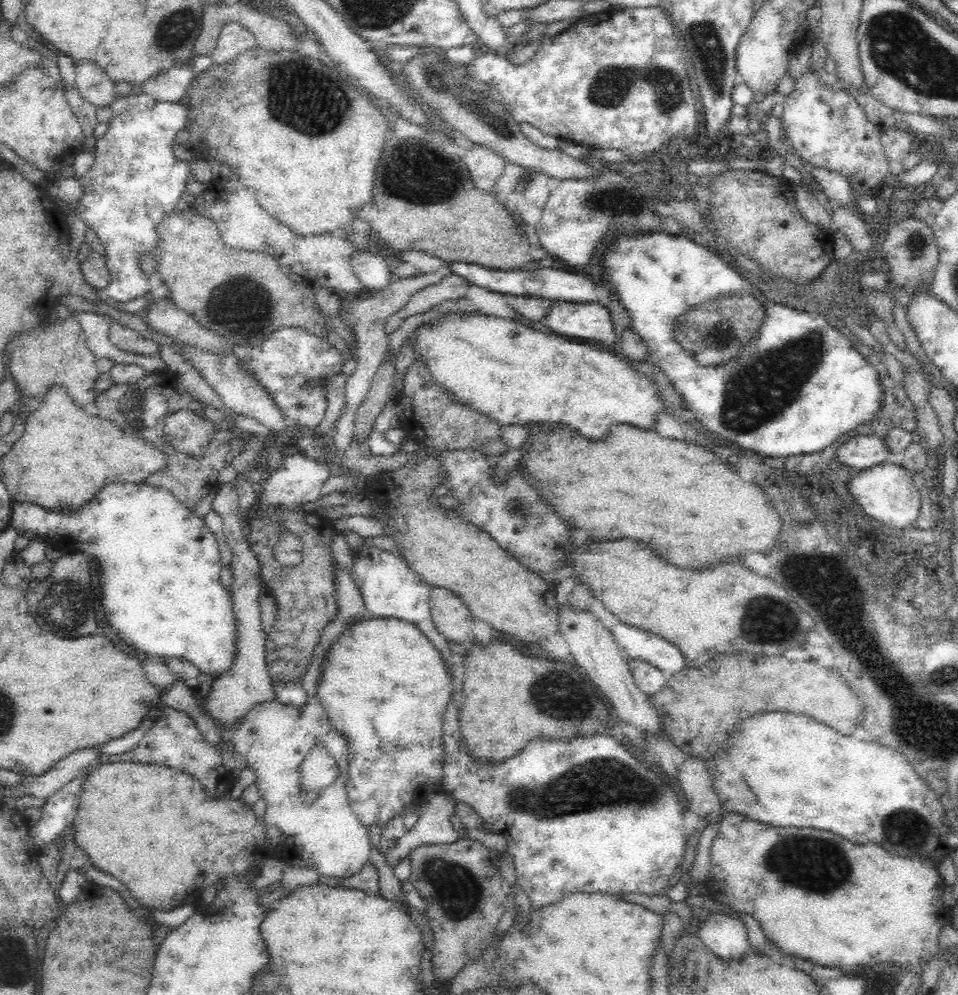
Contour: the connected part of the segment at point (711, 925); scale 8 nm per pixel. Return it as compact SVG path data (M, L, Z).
M702 913L697 934L706 948L726 962L743 959L752 951L746 925L736 917Z

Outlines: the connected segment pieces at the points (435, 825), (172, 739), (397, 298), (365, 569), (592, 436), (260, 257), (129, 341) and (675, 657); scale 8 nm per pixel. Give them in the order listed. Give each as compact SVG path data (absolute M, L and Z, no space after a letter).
M432 794L426 799L428 806L421 812L413 828L398 839L394 848L386 849L384 857L391 868L418 846L451 844L463 839L450 822L450 814L458 801L448 794Z
M166 707L153 725L147 730L138 746L133 750L116 755L102 755L100 762L142 762L159 764L192 775L202 783L210 797L219 798L228 794L230 786L235 782L235 774L226 769L222 763L220 752L202 737L196 723L188 714Z
M448 264L440 267L438 270L431 273L422 273L415 277L408 277L399 279L397 281L390 281L390 284L385 289L378 291L370 298L358 299L352 296L341 296L338 317L348 325L348 329L354 333L354 342L356 344L357 352L355 356L356 367L355 372L348 378L345 386L344 404L341 408L342 415L340 420L334 427L332 436L327 438L328 444L332 448L336 448L340 454L343 454L349 447L354 436L354 422L356 422L356 410L361 402L366 400L370 386L377 374L377 369L383 362L383 357L387 352L388 334L385 331L384 325L386 319L393 314L396 314L409 300L413 294L416 294L422 288L430 286L434 282L438 282L441 278L450 273Z
M363 537L362 546L358 550L352 550L352 556L351 575L362 593L362 600L370 613L370 618L399 618L414 624L426 634L432 645L443 656L448 670L452 672L454 684L462 684L465 657L450 648L449 640L439 633L433 623L430 610L432 586L418 578L402 555L366 544Z
M462 313L441 320L418 328L417 356L424 357L433 380L446 389L459 406L469 406L502 426L560 422L572 426L588 440L604 440L614 424L652 428L659 418L657 415L666 410L666 401L660 398L653 378L632 368L631 361L626 362L619 354L564 340L562 335L536 331L510 316L498 318L482 313Z
M176 208L165 216L157 233L159 243L154 256L157 262L155 272L168 286L168 296L178 308L191 314L202 326L229 338L233 346L262 346L272 332L282 327L300 327L320 339L328 340L328 331L318 313L314 293L284 273L272 255L226 248L216 223L193 211L178 211Z
M116 320L109 326L109 341L119 350L148 357L157 356L159 348L157 342L142 337Z
M620 623L611 631L627 660L649 662L666 676L675 675L685 667L684 655L678 647L647 630Z

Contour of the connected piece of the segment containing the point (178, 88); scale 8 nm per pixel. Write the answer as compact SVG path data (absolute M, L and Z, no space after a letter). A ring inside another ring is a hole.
M178 63L164 74L141 84L142 93L160 102L180 103L194 76L190 63Z

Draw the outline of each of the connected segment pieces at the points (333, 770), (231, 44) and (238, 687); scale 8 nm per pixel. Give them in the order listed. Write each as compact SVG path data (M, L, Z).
M322 746L314 747L302 760L298 773L300 773L300 799L304 805L311 805L319 799L321 792L338 779L340 771L336 761L328 755Z
M226 23L219 31L219 37L213 52L214 65L233 63L244 51L257 47L257 40L246 27L240 23Z
M234 482L219 485L216 492L218 492L216 498L209 508L222 518L223 532L232 549L233 557L229 566L233 572L234 583L230 594L237 622L238 641L236 642L238 646L235 647L237 655L231 670L211 683L204 700L206 712L222 732L235 729L252 707L272 701L274 689L272 689L272 679L268 677L269 672L265 659L267 638L262 631L260 622L259 595L264 588L262 579L260 579L260 563L258 563L256 555L252 553L246 539L245 520L242 519L244 516L241 516L241 510L239 510L239 497L237 490L234 489Z

